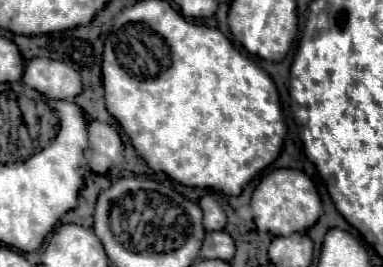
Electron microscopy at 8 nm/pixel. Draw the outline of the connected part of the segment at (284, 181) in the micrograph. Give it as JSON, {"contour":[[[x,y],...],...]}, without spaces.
{"contour":[[[275,169],[271,171],[251,195],[251,211],[257,229],[277,235],[291,235],[307,231],[321,215],[321,201],[313,181],[297,169]]]}

